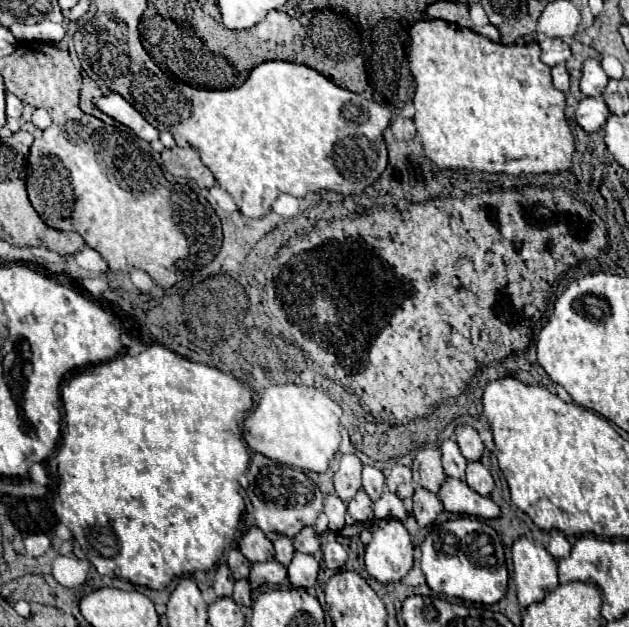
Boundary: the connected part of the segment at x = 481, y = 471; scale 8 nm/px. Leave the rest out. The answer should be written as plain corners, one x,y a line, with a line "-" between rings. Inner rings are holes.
480,461
468,463
468,467
466,467
466,483
468,483
470,489
480,493
482,497
488,497
490,491
494,489
494,479
492,479
490,471

